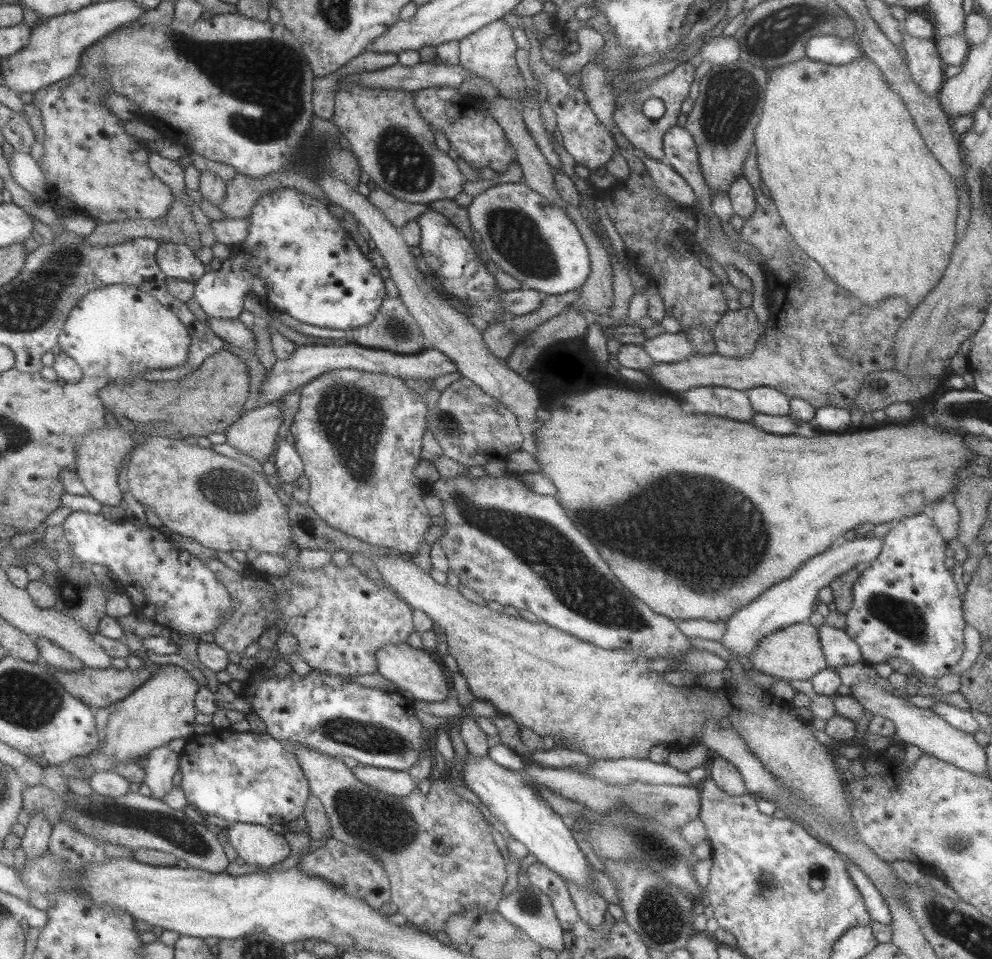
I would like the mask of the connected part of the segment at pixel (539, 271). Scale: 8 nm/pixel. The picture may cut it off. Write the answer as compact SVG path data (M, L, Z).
M525 183L495 184L475 196L466 211L470 227L481 236L489 264L493 263L495 269L511 275L524 288L537 290L544 295L563 294L579 288L589 275L589 254L575 224L562 208L530 190Z

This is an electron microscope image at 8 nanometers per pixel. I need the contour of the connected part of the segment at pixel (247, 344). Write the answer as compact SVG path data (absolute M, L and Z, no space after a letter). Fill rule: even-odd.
M207 316L208 328L225 343L233 344L243 350L255 350L255 338L239 319L211 318Z

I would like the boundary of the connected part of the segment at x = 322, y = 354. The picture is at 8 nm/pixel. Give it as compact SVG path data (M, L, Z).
M348 342L344 346L320 344L297 345L297 349L287 359L277 359L271 365L271 369L266 371L264 374L265 377L261 382L261 387L259 388L257 402L260 405L279 402L287 394L287 391L301 388L309 380L318 378L320 374L340 368L352 368L353 370L386 374L400 379L409 377L435 379L443 374L458 372L457 366L449 358L441 354L438 350L428 347L413 354L401 354L379 348L362 347L353 342Z

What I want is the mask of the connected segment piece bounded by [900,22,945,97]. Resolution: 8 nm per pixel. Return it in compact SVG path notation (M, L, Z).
M901 22L901 34L903 36L904 56L907 58L907 68L913 82L929 97L938 96L941 85L944 82L944 70L941 58L937 53L934 39L921 39L913 37L903 29Z

